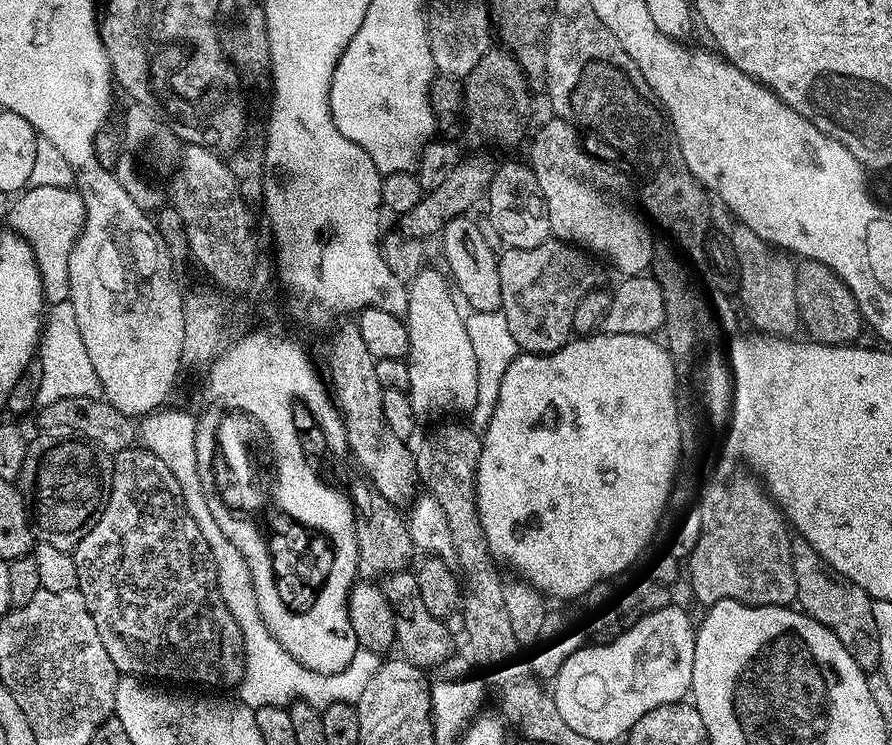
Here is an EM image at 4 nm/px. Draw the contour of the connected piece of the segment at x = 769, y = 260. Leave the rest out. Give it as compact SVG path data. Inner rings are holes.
M741 223L730 232L734 254L738 254L740 263L740 287L738 300L742 305L742 312L748 315L757 333L765 336L779 336L792 338L801 331L800 307L796 297L797 265L787 251L781 250L774 244L766 243L754 230L750 230Z

